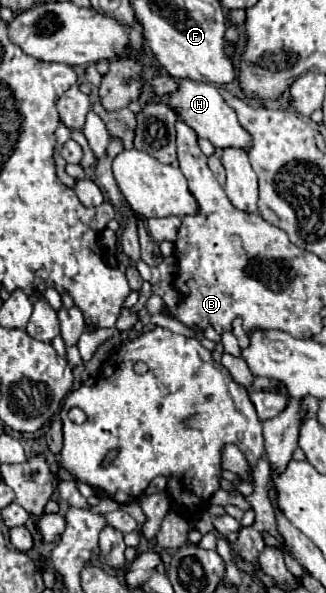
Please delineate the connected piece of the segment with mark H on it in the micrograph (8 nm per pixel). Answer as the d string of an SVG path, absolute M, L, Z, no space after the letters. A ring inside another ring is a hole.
M179 79L179 89L175 93L171 93L169 107L189 127L193 127L201 139L209 139L217 149L235 147L235 149L245 149L247 151L251 147L251 133L245 127L241 127L241 123L237 121L235 111L231 107L227 107L227 101L223 99L219 87L215 87L211 83Z

